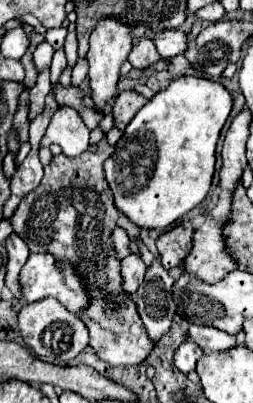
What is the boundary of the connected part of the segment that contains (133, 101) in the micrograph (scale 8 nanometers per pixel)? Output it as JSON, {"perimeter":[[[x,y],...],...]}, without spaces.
{"perimeter":[[[124,90],[114,98],[114,106],[112,106],[112,116],[116,122],[116,128],[120,128],[124,132],[124,128],[128,126],[128,122],[136,116],[136,112],[146,104],[148,100],[134,92],[134,90]]]}

